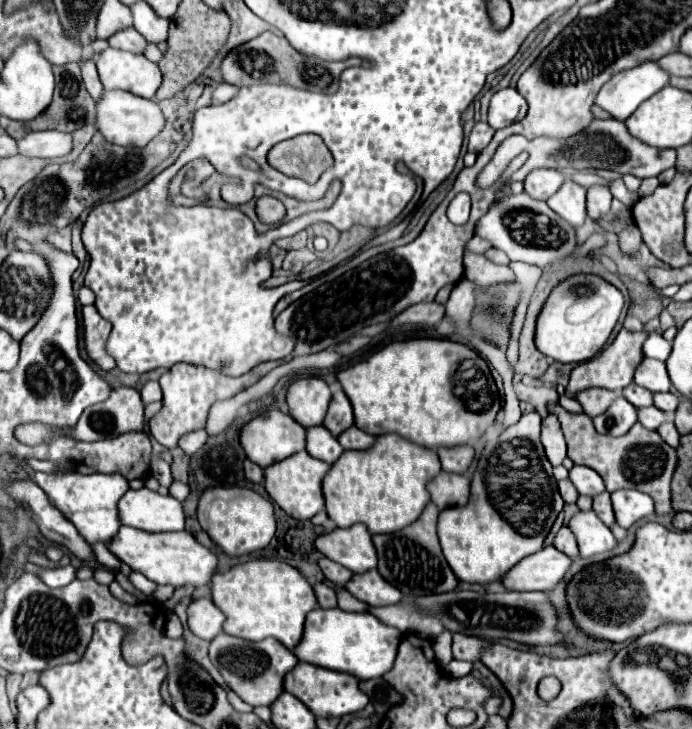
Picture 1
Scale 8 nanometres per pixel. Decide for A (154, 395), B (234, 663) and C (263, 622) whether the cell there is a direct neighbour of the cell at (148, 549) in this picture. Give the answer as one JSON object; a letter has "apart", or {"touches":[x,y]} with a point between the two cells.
{"A":"apart","B":"apart","C":{"touches":[212,577]}}

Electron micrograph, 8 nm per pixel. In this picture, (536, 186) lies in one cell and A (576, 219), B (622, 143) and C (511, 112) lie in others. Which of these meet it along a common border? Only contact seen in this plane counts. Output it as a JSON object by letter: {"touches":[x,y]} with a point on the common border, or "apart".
{"A":{"touches":[558,189]},"B":{"touches":[542,168]},"C":"apart"}

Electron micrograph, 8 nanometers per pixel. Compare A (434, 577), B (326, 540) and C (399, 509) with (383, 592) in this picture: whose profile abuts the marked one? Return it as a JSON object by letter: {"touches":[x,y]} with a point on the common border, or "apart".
{"A":{"touches":[389,582]},"B":{"touches":[364,571]},"C":"apart"}

